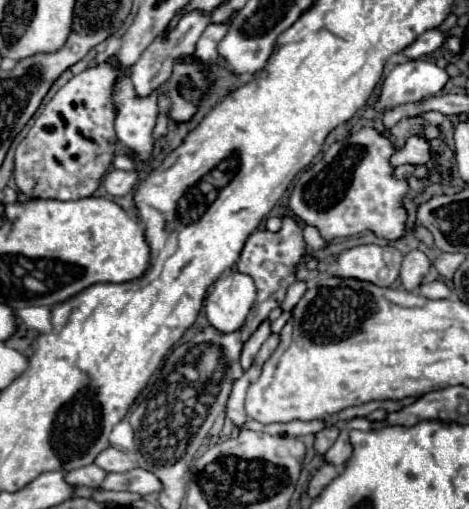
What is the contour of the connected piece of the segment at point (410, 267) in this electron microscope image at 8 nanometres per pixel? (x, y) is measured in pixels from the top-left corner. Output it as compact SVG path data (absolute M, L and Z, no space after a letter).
M416 249L416 251L410 251L408 255L404 255L402 271L400 271L400 281L402 281L404 289L414 291L416 287L420 287L428 269L430 269L430 259L422 251Z

